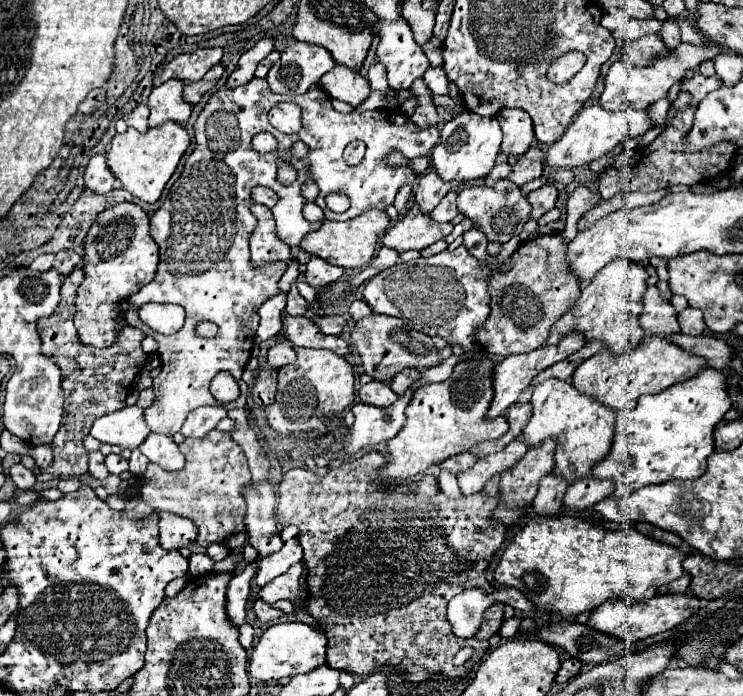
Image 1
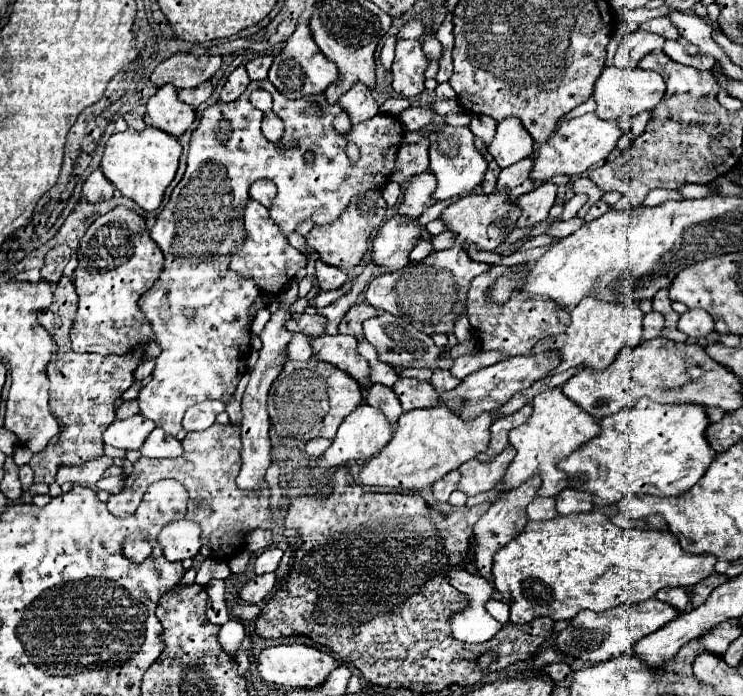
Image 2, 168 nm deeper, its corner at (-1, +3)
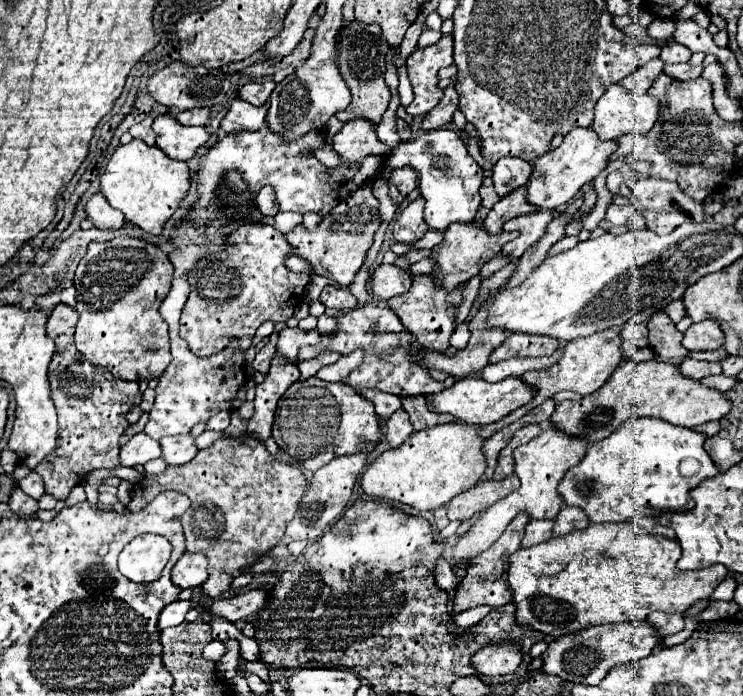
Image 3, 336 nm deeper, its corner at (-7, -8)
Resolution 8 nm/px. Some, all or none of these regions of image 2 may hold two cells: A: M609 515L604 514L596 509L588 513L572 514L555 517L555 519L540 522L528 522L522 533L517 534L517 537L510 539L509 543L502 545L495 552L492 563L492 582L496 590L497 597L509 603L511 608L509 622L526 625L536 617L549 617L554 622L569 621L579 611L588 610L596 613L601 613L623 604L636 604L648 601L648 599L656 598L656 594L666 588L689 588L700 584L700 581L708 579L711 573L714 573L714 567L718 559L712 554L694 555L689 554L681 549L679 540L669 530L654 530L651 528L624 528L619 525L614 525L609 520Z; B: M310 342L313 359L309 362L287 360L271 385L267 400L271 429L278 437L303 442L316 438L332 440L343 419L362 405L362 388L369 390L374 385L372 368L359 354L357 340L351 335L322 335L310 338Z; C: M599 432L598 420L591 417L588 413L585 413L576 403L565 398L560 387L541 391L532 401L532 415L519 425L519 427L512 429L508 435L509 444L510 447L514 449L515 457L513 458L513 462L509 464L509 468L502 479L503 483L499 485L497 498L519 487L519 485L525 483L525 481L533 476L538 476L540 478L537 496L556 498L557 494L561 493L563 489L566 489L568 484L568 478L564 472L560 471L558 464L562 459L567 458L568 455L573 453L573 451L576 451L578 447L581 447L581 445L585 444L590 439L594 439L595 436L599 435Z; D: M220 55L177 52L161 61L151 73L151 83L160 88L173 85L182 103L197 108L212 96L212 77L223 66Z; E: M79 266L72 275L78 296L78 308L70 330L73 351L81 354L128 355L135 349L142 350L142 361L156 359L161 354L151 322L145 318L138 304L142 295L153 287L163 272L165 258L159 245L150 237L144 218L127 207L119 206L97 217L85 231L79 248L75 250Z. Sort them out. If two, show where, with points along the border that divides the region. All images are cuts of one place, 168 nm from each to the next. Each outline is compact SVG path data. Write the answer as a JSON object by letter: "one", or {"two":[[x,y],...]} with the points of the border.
{"A":"one","B":{"two":[[313,359],[334,364],[344,370],[362,387]]},"C":"one","D":{"two":[[211,80],[207,80],[193,88],[178,90]]},"E":"one"}

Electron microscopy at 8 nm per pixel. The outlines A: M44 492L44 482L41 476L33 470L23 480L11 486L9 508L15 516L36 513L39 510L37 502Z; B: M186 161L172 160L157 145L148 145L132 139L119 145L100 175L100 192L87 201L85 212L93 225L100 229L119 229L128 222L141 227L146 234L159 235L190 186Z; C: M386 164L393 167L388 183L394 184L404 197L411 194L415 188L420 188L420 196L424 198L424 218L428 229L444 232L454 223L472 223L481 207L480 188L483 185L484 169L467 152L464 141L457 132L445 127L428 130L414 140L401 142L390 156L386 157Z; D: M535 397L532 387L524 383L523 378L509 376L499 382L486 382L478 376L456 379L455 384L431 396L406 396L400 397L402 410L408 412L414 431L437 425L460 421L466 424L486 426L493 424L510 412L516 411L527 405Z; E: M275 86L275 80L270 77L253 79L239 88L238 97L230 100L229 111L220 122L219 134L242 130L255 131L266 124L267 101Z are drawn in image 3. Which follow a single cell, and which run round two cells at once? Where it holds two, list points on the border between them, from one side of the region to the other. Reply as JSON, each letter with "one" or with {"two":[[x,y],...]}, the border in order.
{"A":{"two":[[17,484],[27,493],[37,500]]},"B":{"two":[[100,191],[108,203],[123,214],[125,221]]},"C":{"two":[[393,169],[403,165],[410,166],[417,174],[418,186]]},"D":{"two":[[427,397],[427,404],[433,411],[445,412],[452,415],[456,420]]},"E":{"two":[[238,97],[255,106],[266,104]]}}

